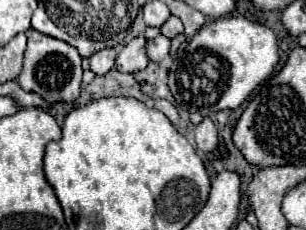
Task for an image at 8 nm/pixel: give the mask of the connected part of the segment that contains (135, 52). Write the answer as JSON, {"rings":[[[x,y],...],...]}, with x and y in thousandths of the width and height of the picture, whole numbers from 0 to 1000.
{"rings":[[[441,161],[428,187],[415,187],[395,230],[382,239],[382,300],[395,317],[448,317],[467,309],[487,274],[480,230],[474,230],[474,170],[467,161]]]}

